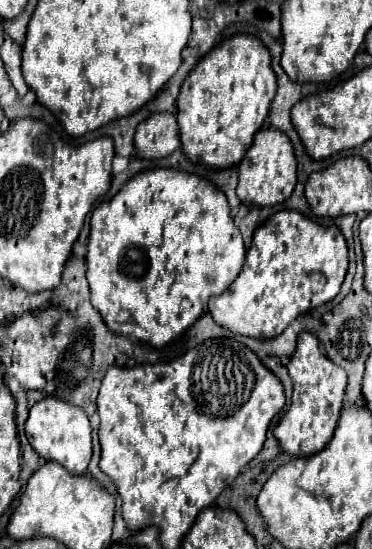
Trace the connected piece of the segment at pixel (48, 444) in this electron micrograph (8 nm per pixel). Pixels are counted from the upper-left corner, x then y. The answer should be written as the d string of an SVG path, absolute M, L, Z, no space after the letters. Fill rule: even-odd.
M44 397L30 407L30 417L26 421L26 437L32 449L46 461L56 461L74 475L82 475L92 457L90 423L84 411L72 403L58 397Z

